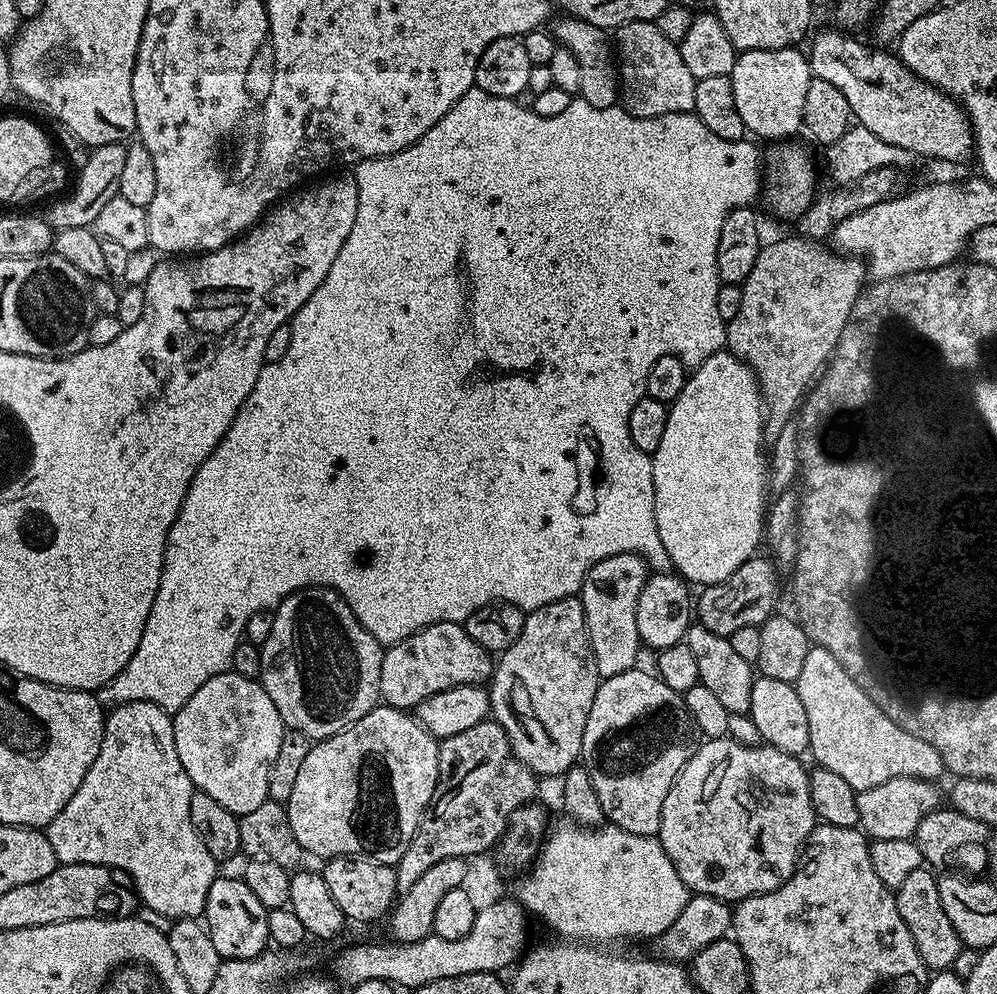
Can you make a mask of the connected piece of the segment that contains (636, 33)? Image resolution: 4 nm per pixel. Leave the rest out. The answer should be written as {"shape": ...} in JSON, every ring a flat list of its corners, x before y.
{"shape":[[653,21,626,22,614,32,618,61,618,100,625,112,638,118,682,114,694,109,696,79,690,74,677,41,666,38]]}

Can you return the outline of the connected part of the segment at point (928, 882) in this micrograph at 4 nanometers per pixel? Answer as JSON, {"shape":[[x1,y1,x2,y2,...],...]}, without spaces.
{"shape":[[927,866,914,870,903,880,902,886,898,886,894,891,898,914,902,914,902,922,906,922,906,930,910,930,910,938,914,938,918,958,922,958,924,967,933,973,951,969,962,945,950,918,946,918,946,910,942,910,942,898,938,895,937,873]]}

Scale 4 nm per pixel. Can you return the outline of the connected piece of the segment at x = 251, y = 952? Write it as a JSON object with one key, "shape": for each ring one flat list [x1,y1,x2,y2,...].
{"shape":[[217,875,210,886,210,894,206,894,206,906,202,917,210,934,210,942,214,942,214,950,225,960,245,960,261,956,269,947,268,909,258,902,257,896,250,891,250,886,242,878,236,880,232,876]]}

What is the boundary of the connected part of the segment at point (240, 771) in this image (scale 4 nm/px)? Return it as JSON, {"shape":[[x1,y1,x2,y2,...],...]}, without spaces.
{"shape":[[231,670,210,678,206,686,201,686,194,698,186,702,186,706,175,712,172,725,178,762,182,762,182,770,186,770,195,789,205,792,226,810,239,816,256,810,268,799,270,766,274,766,274,757,278,754,278,746,282,746,286,729,282,714,278,714,278,706,270,702,270,694,266,694,259,679,251,680]]}

